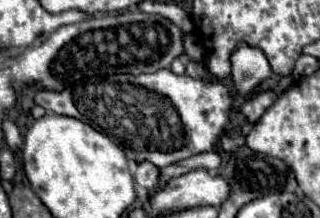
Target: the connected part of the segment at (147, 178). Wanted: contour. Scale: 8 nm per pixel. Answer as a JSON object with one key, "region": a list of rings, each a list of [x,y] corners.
{"region":[[[141,162],[137,166],[137,172],[135,172],[135,182],[141,184],[143,188],[151,190],[157,186],[157,180],[159,180],[159,170],[155,164],[149,164],[149,162]]]}

